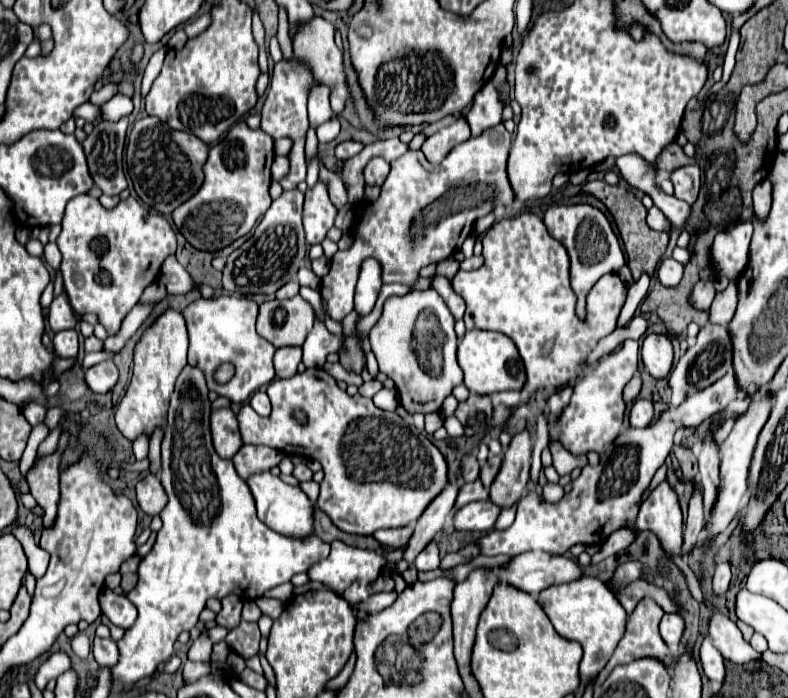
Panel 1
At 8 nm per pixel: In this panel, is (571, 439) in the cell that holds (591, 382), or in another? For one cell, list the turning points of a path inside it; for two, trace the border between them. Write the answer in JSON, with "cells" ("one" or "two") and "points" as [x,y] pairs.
{"cells":"one","points":[[584,423]]}

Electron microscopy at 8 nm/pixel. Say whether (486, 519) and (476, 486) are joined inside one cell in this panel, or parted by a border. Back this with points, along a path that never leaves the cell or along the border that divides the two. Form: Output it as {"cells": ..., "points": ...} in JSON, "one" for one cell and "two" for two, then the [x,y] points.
{"cells":"two","points":[[453,513],[459,511],[460,509],[462,509],[462,507],[465,507],[466,505],[473,503],[474,501],[489,500]]}

